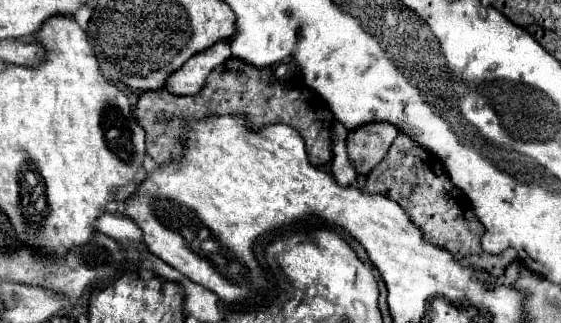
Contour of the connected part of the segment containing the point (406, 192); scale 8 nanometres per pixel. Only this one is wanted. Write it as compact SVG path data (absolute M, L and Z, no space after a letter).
M400 133L394 139L384 161L380 161L372 171L382 171L382 173L368 177L366 191L380 193L396 201L408 213L408 217L422 229L424 237L430 243L448 249L462 265L474 265L478 269L486 269L492 277L498 279L504 275L504 269L518 259L516 249L506 249L498 255L492 255L480 247L484 225L474 215L468 197L450 181L442 161L424 147L420 147L412 137Z

